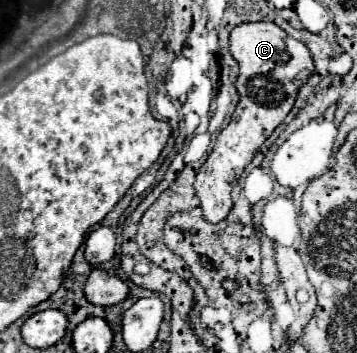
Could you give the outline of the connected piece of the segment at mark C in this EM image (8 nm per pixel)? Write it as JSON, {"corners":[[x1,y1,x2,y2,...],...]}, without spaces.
{"corners":[[273,22,239,24,233,28,229,44,241,72,235,84,239,92,239,106,229,126,217,136,207,162,197,172,195,194,201,200,201,212,207,222,221,222,227,218,233,208,231,192,237,186,243,170,251,164,271,132,291,112,301,84,309,80,311,72,315,72,309,48,303,42,287,36]]}

